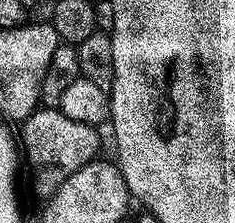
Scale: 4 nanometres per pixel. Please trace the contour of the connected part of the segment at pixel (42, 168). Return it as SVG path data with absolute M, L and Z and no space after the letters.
M37 107L29 117L23 118L24 141L22 137L22 157L26 169L32 172L32 189L41 199L47 199L82 167L97 160L100 149L101 130L95 125L80 123L70 119L59 107Z

